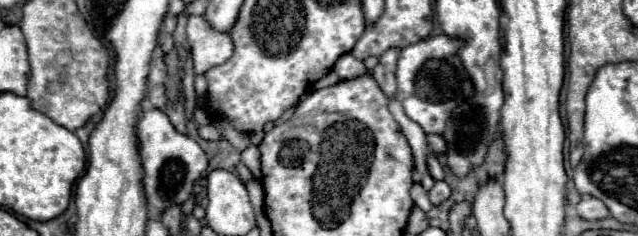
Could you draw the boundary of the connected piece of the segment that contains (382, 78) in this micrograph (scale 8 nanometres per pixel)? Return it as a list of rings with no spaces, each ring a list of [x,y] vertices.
[[[391,47],[387,49],[381,57],[379,57],[379,63],[377,67],[371,71],[373,79],[379,83],[379,87],[383,89],[383,93],[387,97],[395,95],[395,69],[397,69],[397,57],[399,57],[399,49],[397,47]]]

